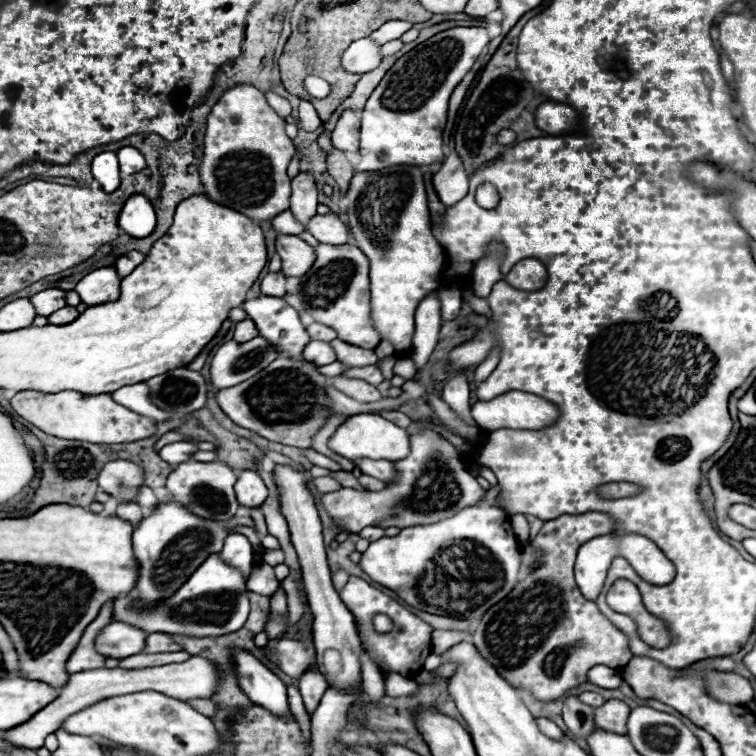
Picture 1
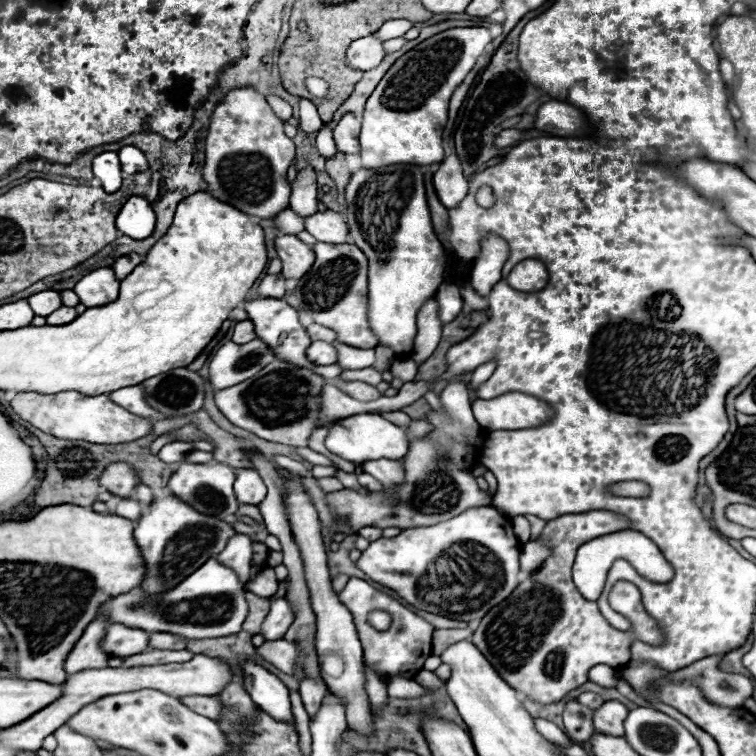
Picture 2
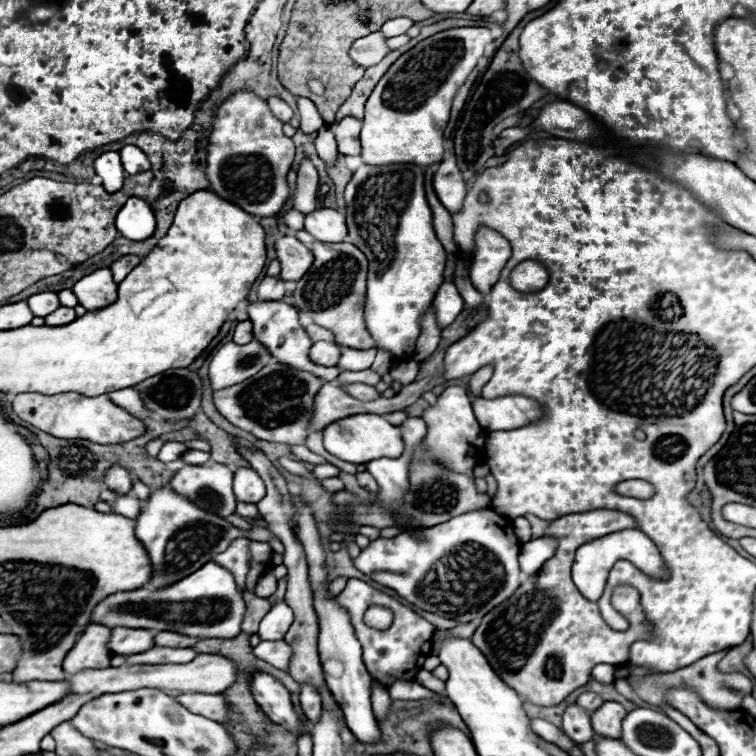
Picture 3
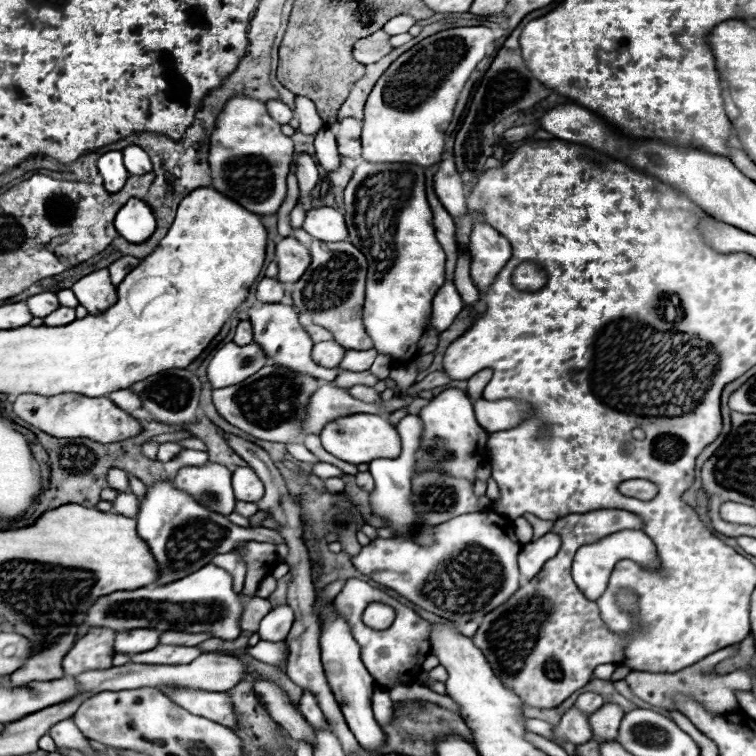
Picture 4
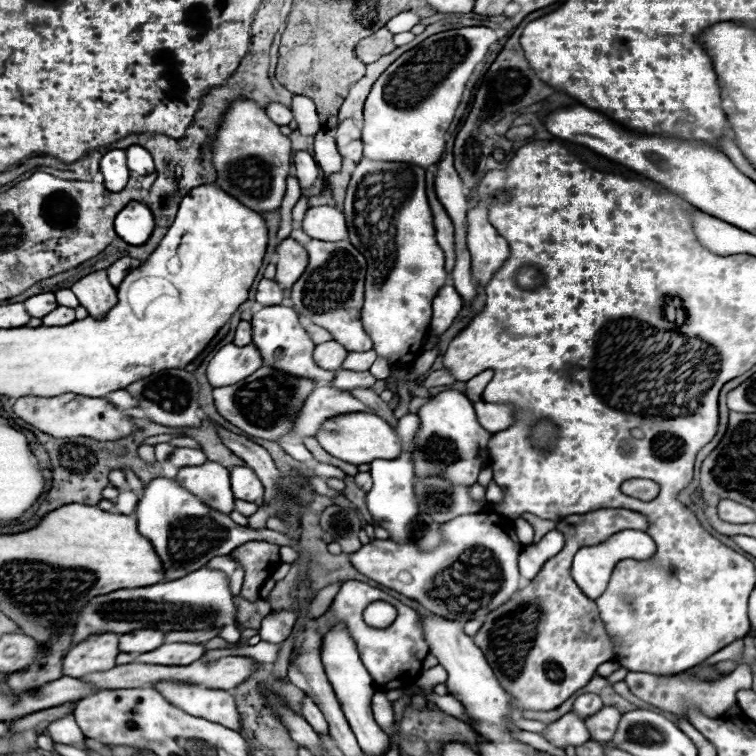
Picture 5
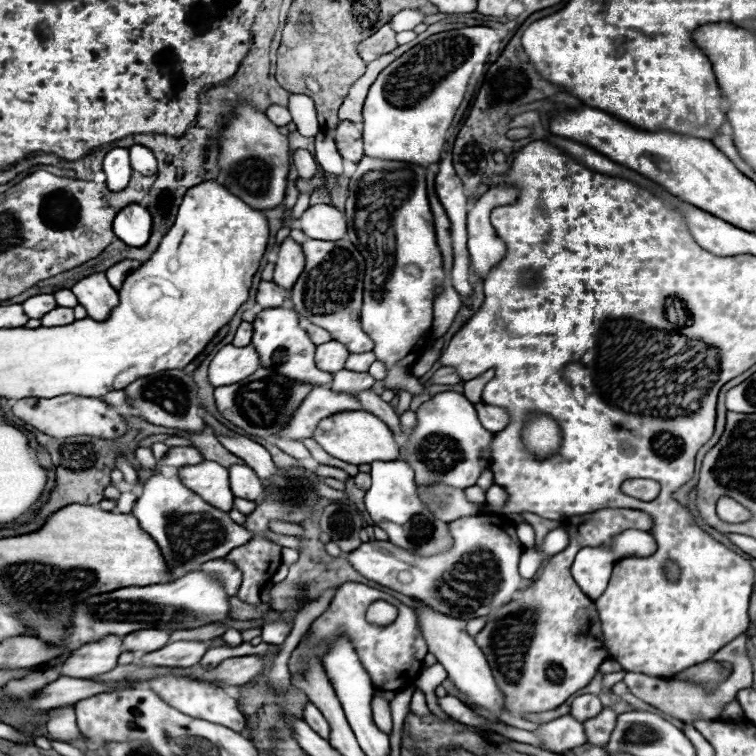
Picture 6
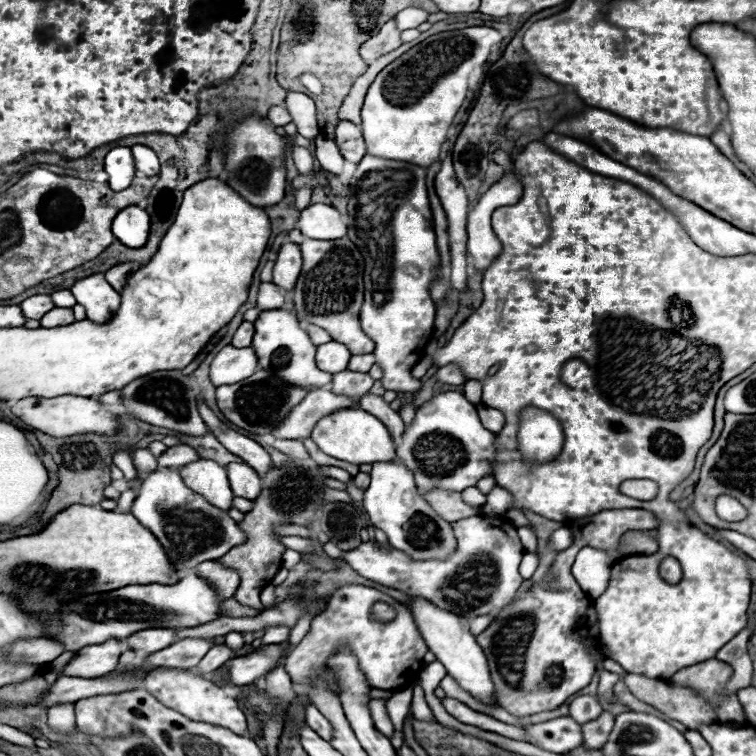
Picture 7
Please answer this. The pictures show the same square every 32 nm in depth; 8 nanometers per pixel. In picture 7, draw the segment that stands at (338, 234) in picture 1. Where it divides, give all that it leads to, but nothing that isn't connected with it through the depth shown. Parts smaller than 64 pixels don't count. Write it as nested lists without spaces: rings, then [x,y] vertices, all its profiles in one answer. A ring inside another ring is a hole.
[[[310,204],[300,212],[298,230],[314,240],[338,240],[346,236],[344,216],[330,204]]]

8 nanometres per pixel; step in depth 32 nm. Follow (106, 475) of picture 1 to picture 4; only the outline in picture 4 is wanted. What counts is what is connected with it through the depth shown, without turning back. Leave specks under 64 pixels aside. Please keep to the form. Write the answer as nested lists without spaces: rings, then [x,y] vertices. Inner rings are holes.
[[[112,468],[108,472],[108,486],[118,490],[118,492],[124,492],[128,488],[128,474],[120,468]]]

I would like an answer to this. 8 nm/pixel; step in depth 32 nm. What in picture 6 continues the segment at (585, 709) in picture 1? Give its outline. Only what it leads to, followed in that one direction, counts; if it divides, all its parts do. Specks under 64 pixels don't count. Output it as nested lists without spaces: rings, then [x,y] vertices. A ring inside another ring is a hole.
[[[570,714],[550,720],[546,722],[546,726],[538,726],[536,730],[532,730],[532,734],[536,734],[542,740],[546,750],[558,754],[564,754],[570,748],[586,744],[584,726],[578,720],[574,720]]]

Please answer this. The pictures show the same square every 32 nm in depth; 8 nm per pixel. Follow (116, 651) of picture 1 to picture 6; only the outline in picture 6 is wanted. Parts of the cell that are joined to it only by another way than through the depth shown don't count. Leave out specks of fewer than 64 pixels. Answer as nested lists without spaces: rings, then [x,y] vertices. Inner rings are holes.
[[[150,628],[146,632],[132,632],[130,636],[124,636],[122,640],[124,640],[124,650],[148,654],[158,648],[164,648],[170,642],[170,632]]]

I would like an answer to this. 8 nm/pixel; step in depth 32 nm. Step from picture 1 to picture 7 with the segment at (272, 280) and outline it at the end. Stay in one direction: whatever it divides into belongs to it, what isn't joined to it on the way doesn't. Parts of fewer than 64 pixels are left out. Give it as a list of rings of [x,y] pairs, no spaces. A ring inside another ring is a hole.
[[[260,284],[256,306],[260,310],[266,310],[266,308],[282,308],[284,294],[286,294],[286,290],[278,288],[276,284]]]

